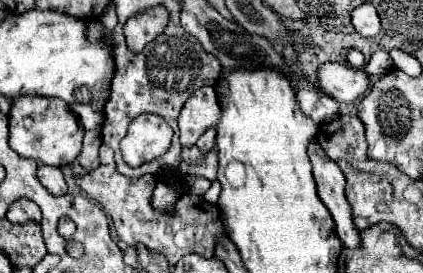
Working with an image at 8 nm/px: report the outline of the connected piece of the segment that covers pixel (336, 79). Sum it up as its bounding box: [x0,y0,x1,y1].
[316,62,368,102]

